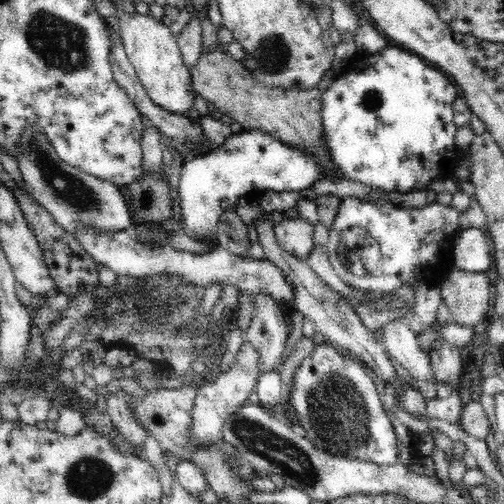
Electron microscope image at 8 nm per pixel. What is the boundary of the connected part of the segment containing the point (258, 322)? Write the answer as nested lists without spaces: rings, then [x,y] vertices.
[[[256,292],[251,295],[253,301],[253,317],[250,326],[246,330],[246,340],[256,348],[256,352],[260,353],[260,375],[263,372],[276,369],[276,366],[282,362],[284,356],[284,348],[289,337],[290,326],[286,325],[285,310],[281,309],[281,303],[274,300],[267,292]]]

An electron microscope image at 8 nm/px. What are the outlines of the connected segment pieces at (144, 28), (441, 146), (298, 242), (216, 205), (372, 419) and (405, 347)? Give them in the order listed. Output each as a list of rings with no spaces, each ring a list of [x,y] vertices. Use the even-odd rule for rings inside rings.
[[[118,14],[118,16],[124,40],[123,48],[150,101],[170,113],[186,115],[193,108],[197,93],[193,90],[191,72],[184,63],[177,38],[171,34],[168,26],[160,24],[152,16],[138,16],[138,14],[136,16]]]
[[[387,46],[384,50],[374,54],[361,52],[355,54],[349,58],[348,64],[337,74],[328,89],[322,93],[322,126],[325,143],[329,147],[329,158],[333,159],[333,166],[337,166],[337,170],[340,170],[348,180],[400,193],[412,193],[428,188],[430,182],[435,178],[450,178],[452,170],[455,170],[456,164],[460,162],[460,158],[456,158],[456,145],[454,144],[454,134],[456,134],[458,126],[454,123],[453,103],[457,98],[456,88],[446,79],[446,76],[416,54],[410,54],[400,48],[392,48],[392,46]]]
[[[306,219],[278,220],[274,225],[276,240],[289,254],[306,260],[316,246],[312,239],[313,225]]]
[[[260,129],[242,130],[230,136],[217,149],[189,157],[182,165],[178,198],[183,232],[190,238],[208,242],[213,239],[220,214],[233,209],[236,201],[250,190],[266,188],[276,192],[298,192],[309,188],[321,178],[320,174],[322,169],[318,168],[314,157],[306,157],[306,153],[282,144]]]
[[[325,342],[315,345],[310,356],[306,357],[300,366],[295,370],[293,383],[291,385],[291,403],[294,405],[298,429],[314,442],[320,450],[344,456],[351,460],[362,462],[374,462],[378,466],[390,466],[396,464],[396,454],[399,454],[401,447],[399,439],[396,438],[394,427],[386,410],[380,402],[380,392],[376,392],[372,382],[370,371],[356,357],[337,349],[332,344]]]
[[[395,318],[381,327],[385,349],[415,378],[417,389],[425,400],[438,398],[438,380],[432,373],[430,352],[418,346],[417,334],[410,330],[408,318]]]

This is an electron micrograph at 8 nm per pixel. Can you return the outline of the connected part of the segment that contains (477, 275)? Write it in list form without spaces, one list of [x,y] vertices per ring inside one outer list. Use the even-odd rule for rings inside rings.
[[[454,267],[441,282],[441,297],[452,322],[476,327],[490,306],[490,278],[485,272],[464,272]]]

